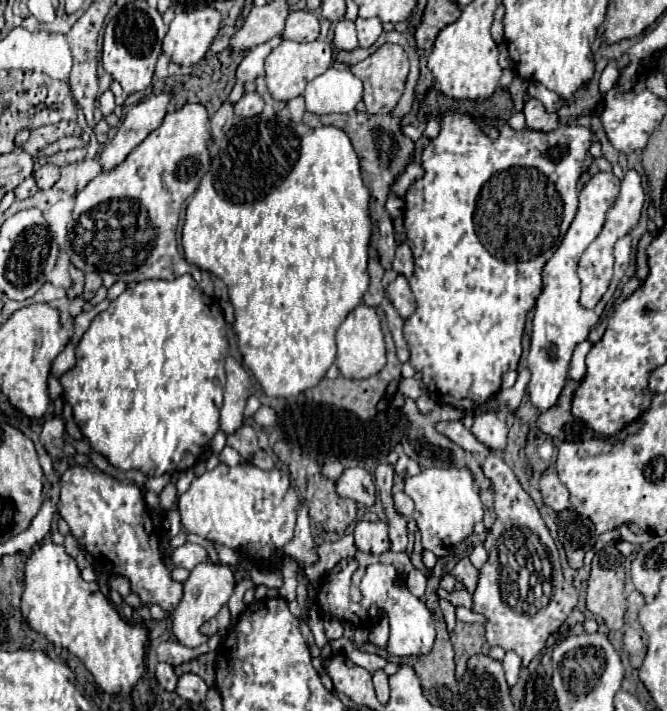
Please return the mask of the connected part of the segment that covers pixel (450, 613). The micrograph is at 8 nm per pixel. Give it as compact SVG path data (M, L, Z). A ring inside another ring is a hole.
M439 600L439 606L441 606L441 612L445 616L445 622L447 622L447 630L451 632L455 628L455 606L449 604L447 600Z

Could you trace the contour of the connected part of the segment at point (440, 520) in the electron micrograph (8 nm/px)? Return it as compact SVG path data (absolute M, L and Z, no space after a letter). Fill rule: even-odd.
M427 468L421 470L417 476L411 476L405 480L405 494L411 496L415 502L413 518L421 530L421 544L425 550L431 550L437 558L443 558L455 550L457 544L467 540L473 534L473 526L483 518L483 504L477 494L477 486L473 482L473 476L465 468Z

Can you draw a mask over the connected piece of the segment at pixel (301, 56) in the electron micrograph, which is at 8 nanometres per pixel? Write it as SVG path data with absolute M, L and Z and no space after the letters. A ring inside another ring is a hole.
M283 40L265 60L265 80L271 96L275 100L289 102L295 96L301 96L305 90L305 84L319 74L323 74L329 66L333 64L333 50L329 44L323 40L313 40L313 42L291 42Z

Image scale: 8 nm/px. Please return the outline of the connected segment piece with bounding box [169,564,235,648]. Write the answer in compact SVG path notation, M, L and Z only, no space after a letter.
M197 564L197 568L191 570L189 578L183 582L183 598L177 604L177 608L171 610L171 630L175 638L189 648L197 648L197 644L205 644L207 636L199 632L201 624L211 620L221 606L227 604L231 592L235 588L235 578L229 566L225 564Z

